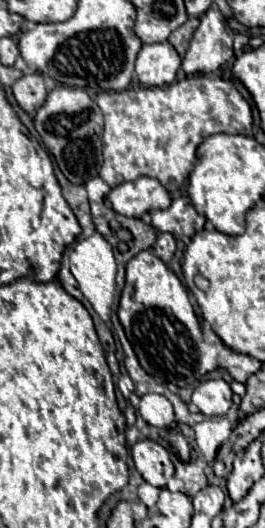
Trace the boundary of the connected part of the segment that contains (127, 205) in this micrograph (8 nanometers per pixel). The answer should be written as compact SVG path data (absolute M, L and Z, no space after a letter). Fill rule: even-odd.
M138 178L136 182L124 182L110 190L108 200L114 212L140 218L148 210L164 210L170 206L168 190L154 178Z

